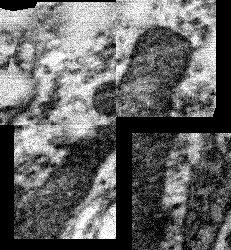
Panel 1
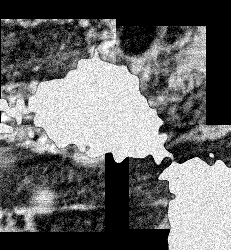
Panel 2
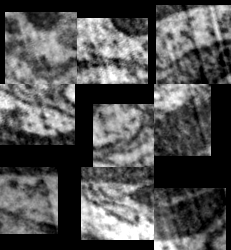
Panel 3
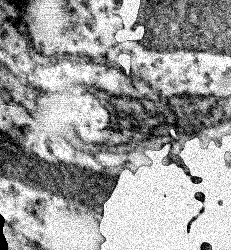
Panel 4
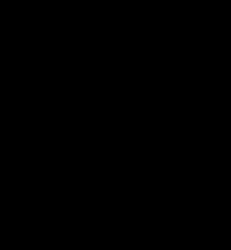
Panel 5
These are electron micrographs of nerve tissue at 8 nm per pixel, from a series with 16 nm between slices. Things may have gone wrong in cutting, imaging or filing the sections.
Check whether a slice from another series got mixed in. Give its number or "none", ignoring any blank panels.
none

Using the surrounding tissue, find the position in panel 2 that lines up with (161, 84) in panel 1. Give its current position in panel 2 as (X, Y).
(32, 40)

